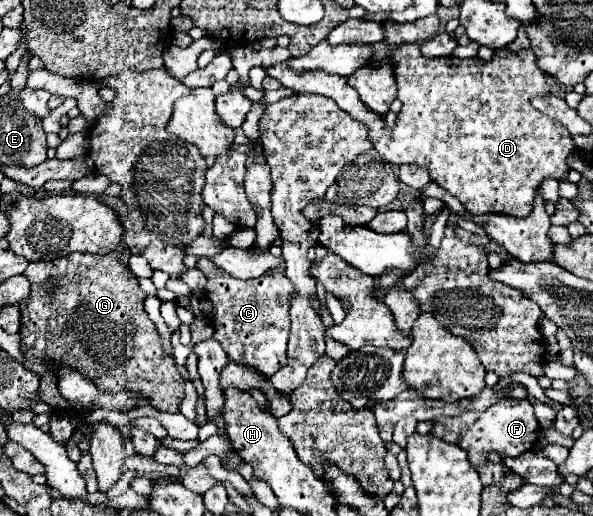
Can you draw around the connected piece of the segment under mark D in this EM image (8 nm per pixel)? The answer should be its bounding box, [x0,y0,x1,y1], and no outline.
[266,43,574,217]

